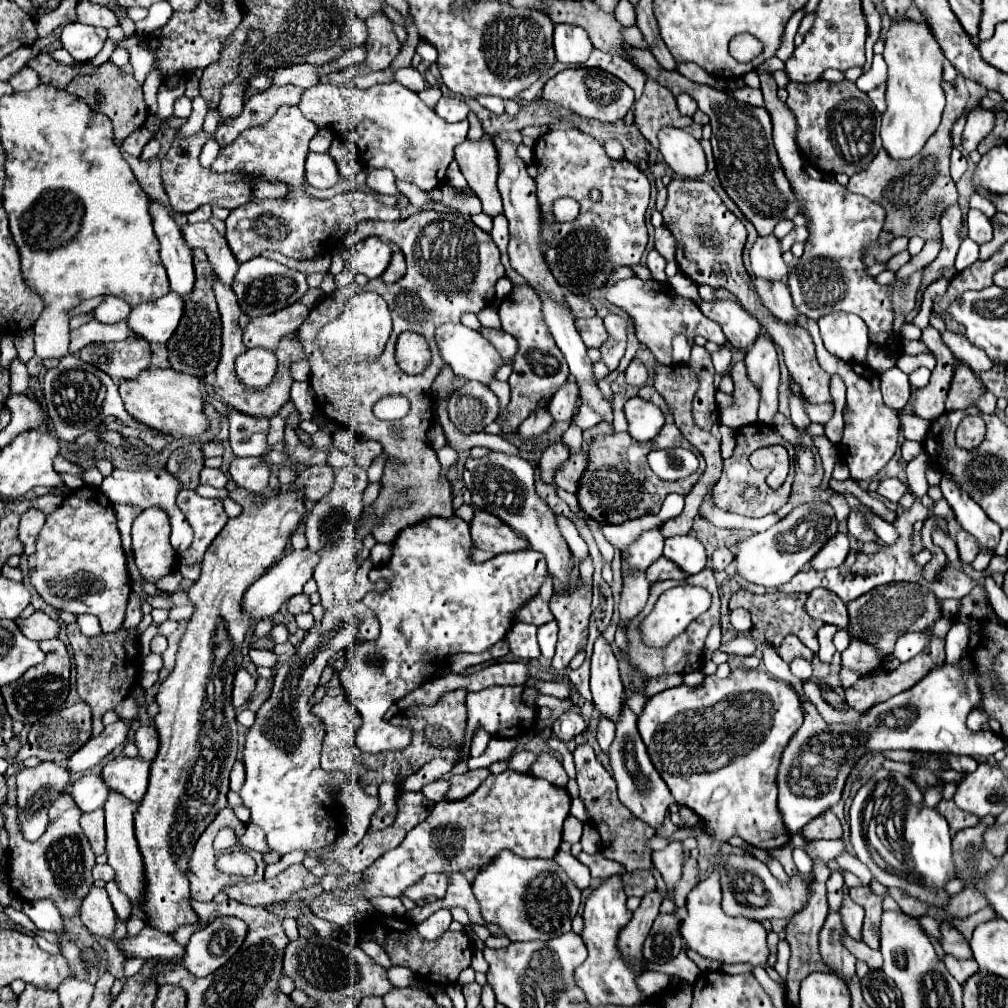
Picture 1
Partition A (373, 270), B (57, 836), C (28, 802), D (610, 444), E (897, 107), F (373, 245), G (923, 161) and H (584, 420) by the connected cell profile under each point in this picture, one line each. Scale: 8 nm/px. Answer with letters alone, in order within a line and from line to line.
A F
B
C
D
E
G
H

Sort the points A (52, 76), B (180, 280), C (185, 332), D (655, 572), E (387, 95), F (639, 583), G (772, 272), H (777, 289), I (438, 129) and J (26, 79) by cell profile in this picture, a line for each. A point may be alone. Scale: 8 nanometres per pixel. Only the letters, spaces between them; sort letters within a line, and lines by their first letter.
A
B
C
D
E I
F
G
H
J

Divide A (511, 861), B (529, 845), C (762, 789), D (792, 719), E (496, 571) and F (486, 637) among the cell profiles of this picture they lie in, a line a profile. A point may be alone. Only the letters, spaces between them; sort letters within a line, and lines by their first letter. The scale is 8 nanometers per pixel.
A
B
C D
E F

